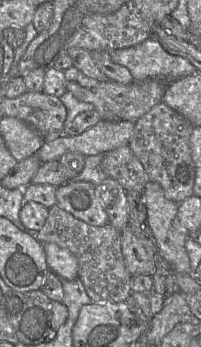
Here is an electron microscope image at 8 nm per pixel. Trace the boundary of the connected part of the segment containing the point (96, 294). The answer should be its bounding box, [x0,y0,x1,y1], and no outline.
[37,204,132,303]

